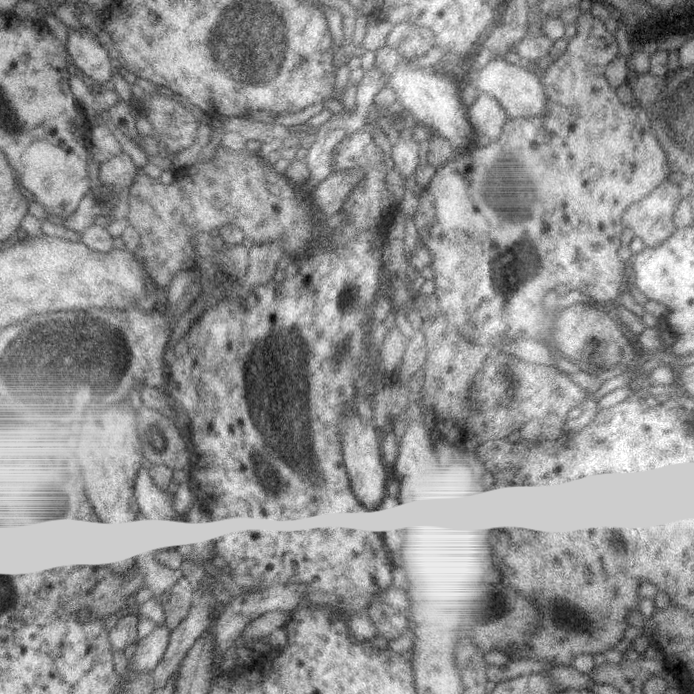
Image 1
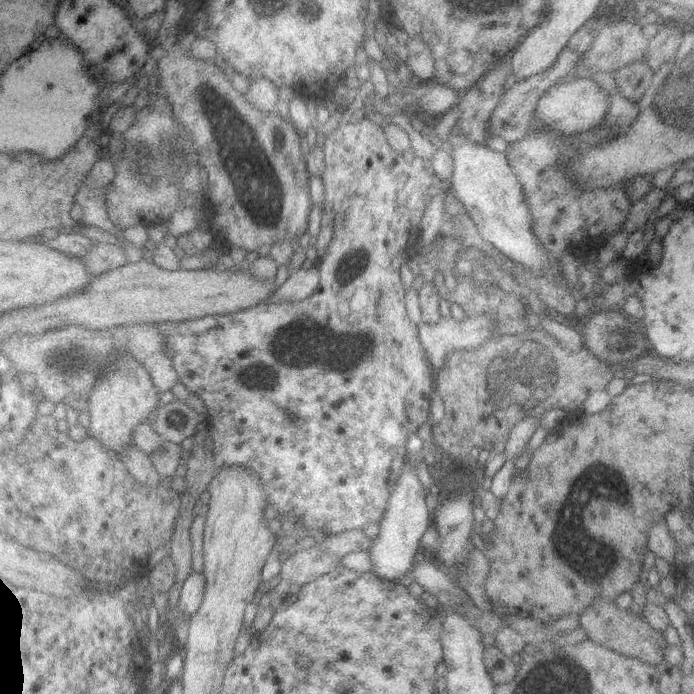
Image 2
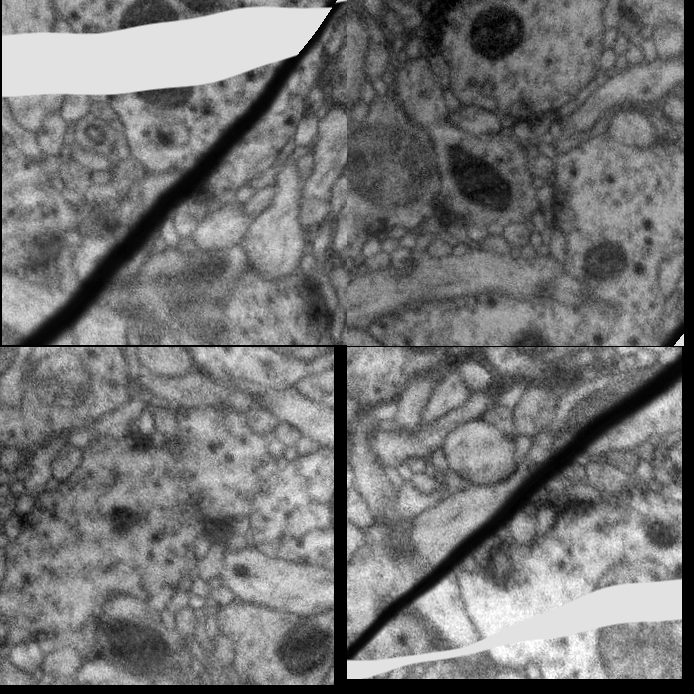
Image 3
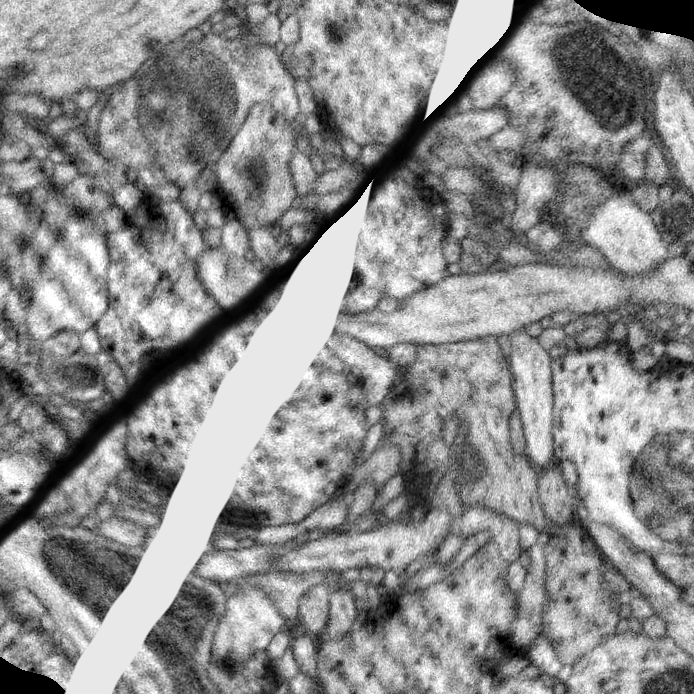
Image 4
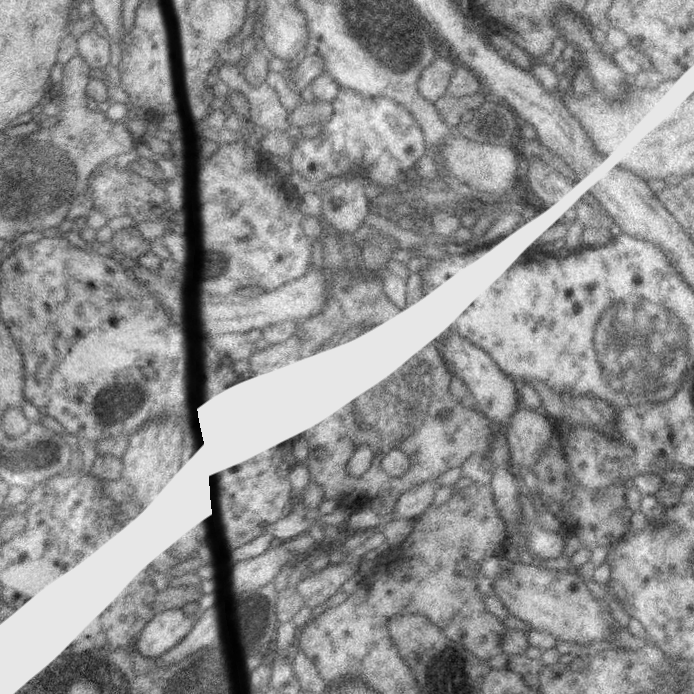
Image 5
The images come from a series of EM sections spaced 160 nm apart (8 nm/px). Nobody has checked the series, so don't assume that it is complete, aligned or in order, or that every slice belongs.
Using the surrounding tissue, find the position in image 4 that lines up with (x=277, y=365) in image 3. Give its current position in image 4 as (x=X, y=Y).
(x=644, y=535)

